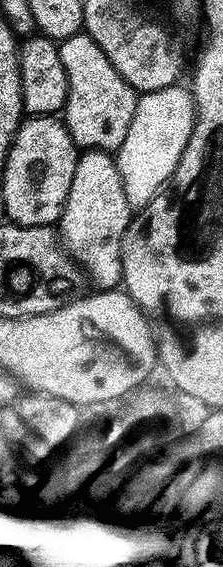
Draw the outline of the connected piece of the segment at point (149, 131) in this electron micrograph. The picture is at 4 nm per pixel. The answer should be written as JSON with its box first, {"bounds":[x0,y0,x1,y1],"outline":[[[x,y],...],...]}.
{"bounds":[114,87,196,210],"outline":[[[180,87],[143,93],[137,99],[130,130],[126,130],[122,146],[114,153],[122,178],[122,190],[126,190],[126,202],[133,210],[145,208],[163,189],[178,166],[178,158],[182,158],[182,150],[186,150],[186,142],[190,142],[196,106],[192,102],[191,91]]]}

